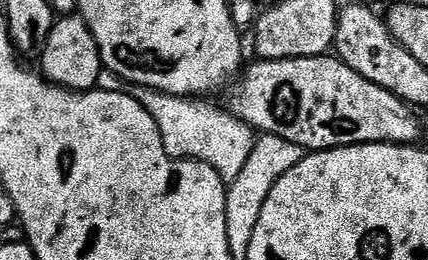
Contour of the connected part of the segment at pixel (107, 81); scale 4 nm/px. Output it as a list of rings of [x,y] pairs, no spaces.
[[[103,71],[100,75],[97,88],[109,93],[123,93],[136,99],[136,103],[140,103],[140,107],[144,107],[144,111],[148,111],[148,115],[156,119],[156,127],[160,131],[160,139],[168,156],[208,163],[208,167],[215,169],[227,183],[240,175],[248,155],[252,155],[255,130],[239,117],[233,117],[225,108],[217,109],[216,106],[209,105],[209,100],[157,93],[155,89],[146,89],[143,85],[131,85],[129,81],[109,71]]]

